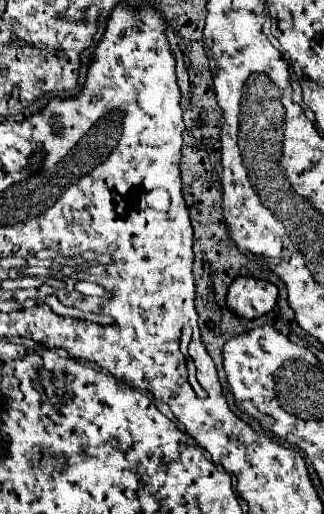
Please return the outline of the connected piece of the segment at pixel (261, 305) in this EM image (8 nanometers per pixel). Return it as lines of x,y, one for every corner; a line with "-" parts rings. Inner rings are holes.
238,277
228,289
226,303
240,319
256,319
272,311
276,297
276,285
252,277

